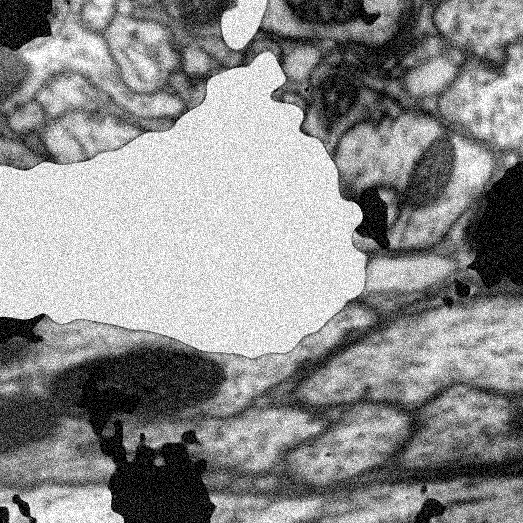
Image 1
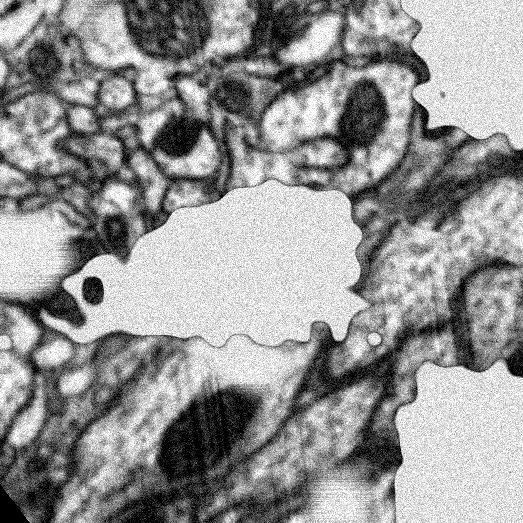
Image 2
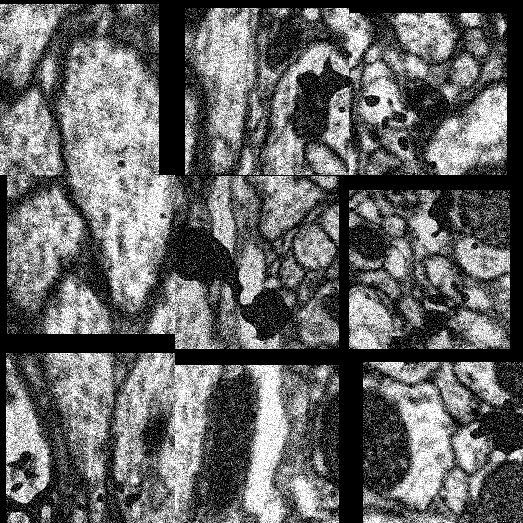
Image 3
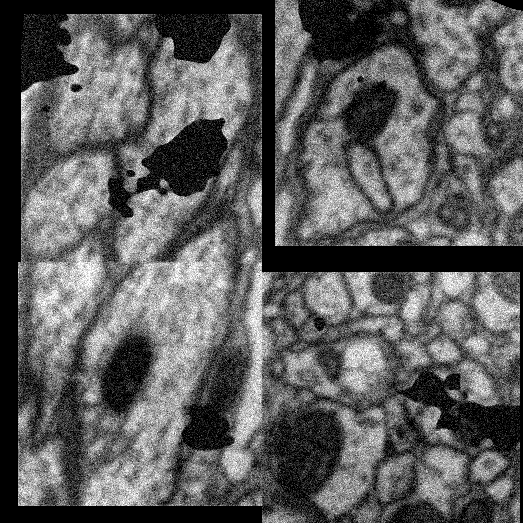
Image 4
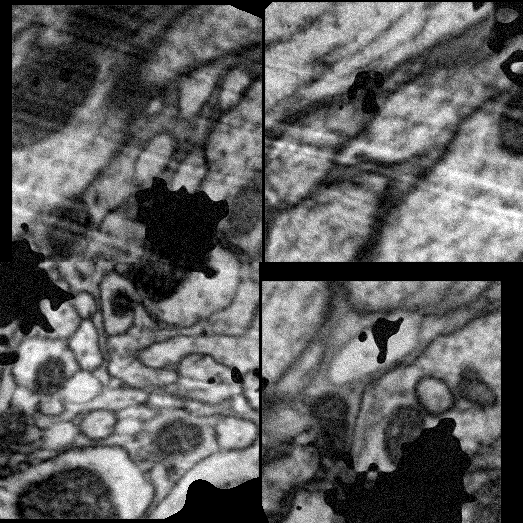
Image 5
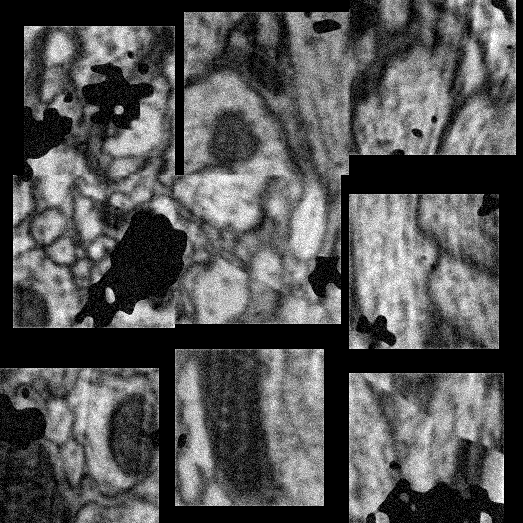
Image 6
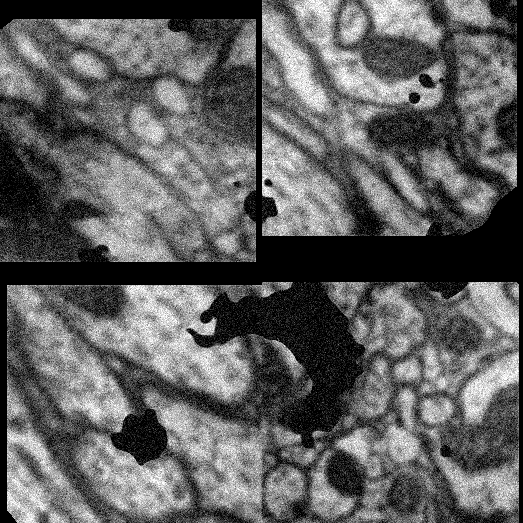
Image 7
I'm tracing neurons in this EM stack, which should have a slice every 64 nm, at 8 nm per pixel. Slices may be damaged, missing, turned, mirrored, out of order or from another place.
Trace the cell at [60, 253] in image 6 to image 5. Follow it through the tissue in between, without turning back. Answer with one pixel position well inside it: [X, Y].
[160, 399]

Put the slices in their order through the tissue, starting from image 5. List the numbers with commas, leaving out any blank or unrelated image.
5, 1, 7, 2, 4, 3, 6

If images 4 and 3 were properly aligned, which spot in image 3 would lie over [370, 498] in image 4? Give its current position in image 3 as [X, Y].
[456, 473]

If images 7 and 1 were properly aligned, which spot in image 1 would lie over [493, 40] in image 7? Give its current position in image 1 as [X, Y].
[463, 78]

